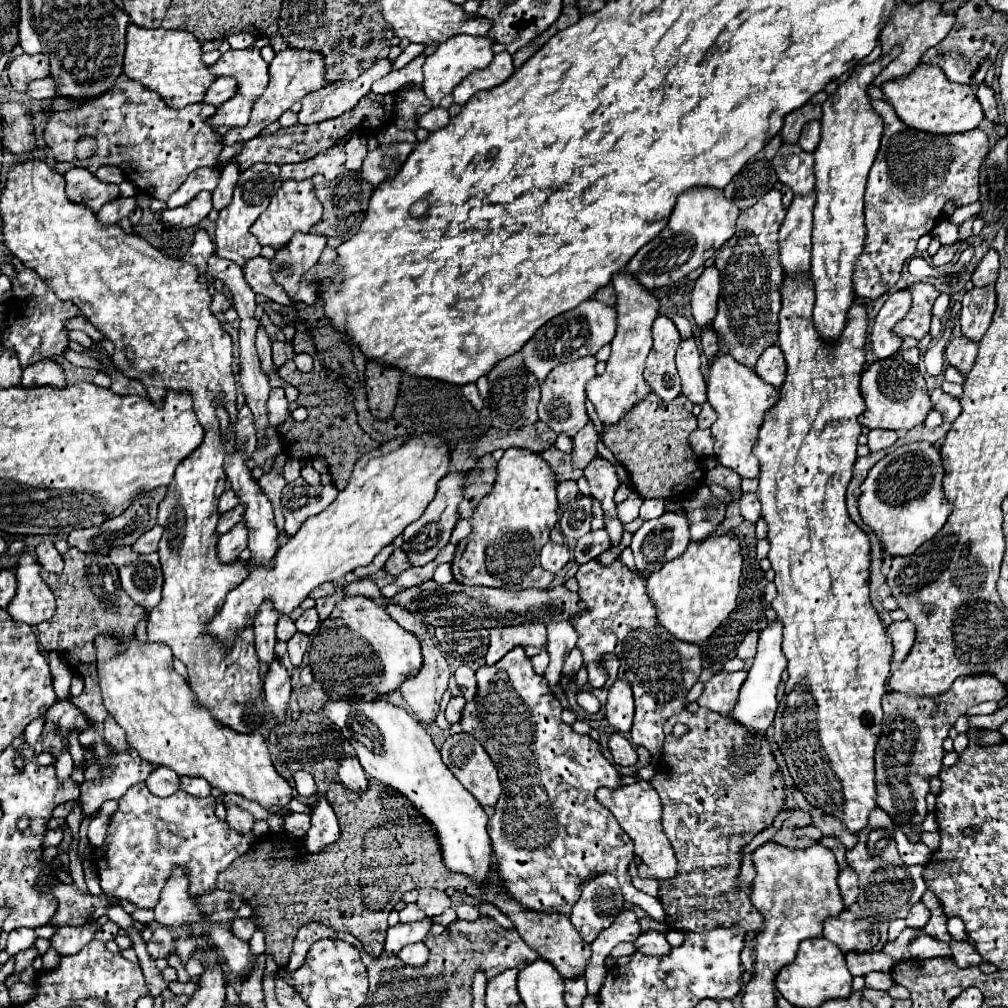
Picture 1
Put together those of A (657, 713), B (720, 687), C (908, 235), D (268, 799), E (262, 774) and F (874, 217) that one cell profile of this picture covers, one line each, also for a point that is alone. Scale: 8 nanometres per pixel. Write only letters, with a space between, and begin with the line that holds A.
A
B
C F
D E

